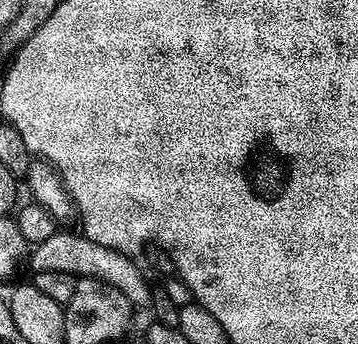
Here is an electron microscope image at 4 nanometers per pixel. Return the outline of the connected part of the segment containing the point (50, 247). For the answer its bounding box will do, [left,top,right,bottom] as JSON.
[27,231,151,307]

